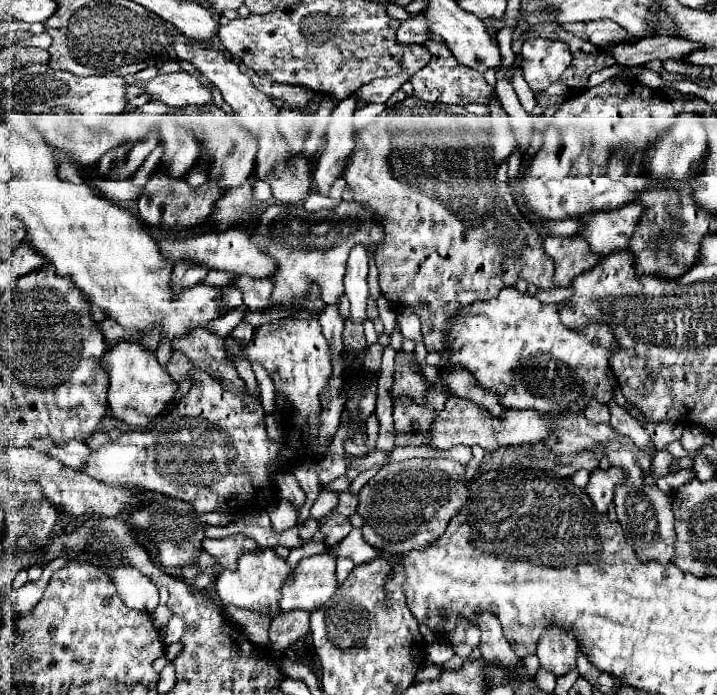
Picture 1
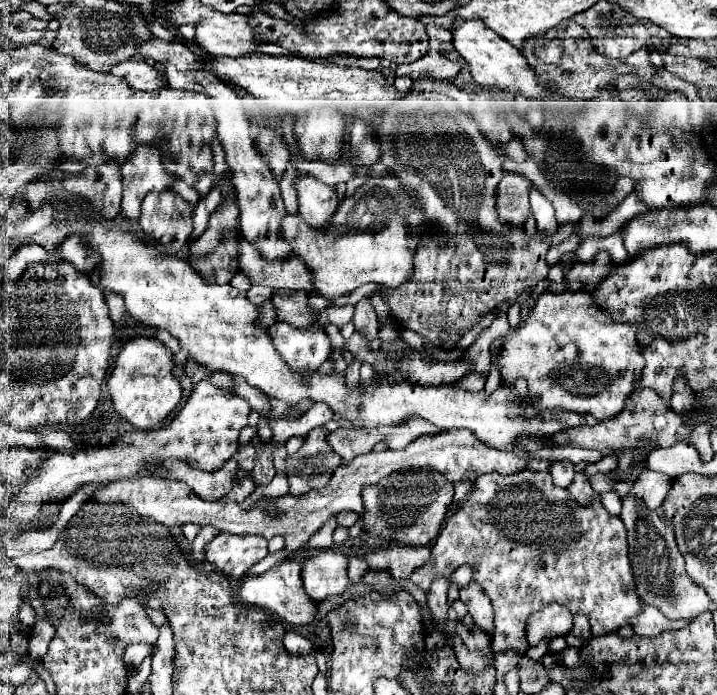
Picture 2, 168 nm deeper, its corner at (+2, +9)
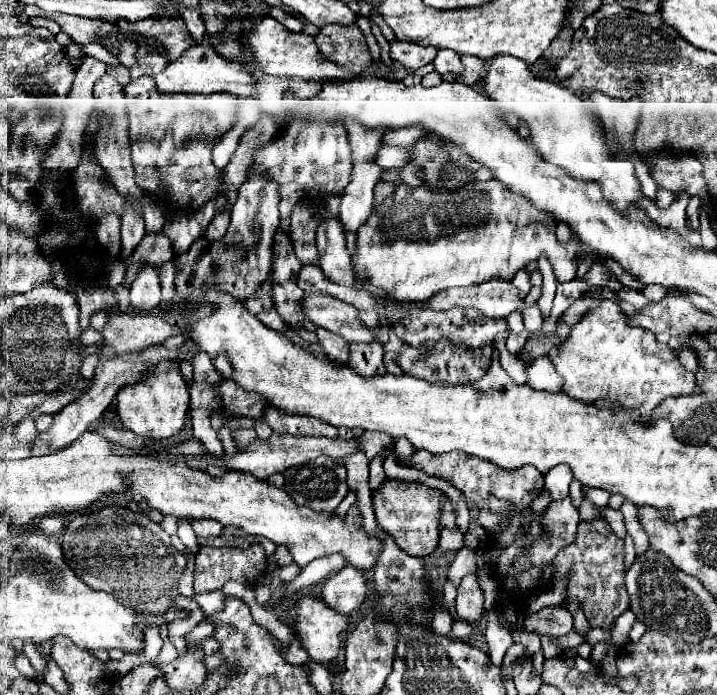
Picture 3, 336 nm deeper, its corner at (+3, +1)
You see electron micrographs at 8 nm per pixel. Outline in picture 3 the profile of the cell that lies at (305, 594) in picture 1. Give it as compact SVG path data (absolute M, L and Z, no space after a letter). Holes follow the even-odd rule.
M344 566L324 584L322 596L332 610L340 614L354 614L368 596L368 580L358 568Z

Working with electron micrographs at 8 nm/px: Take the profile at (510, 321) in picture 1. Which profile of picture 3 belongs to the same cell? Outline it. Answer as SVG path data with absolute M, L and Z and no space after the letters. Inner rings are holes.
M600 300L598 306L582 316L580 322L574 324L570 338L560 346L556 354L550 356L552 364L556 366L558 374L566 380L564 382L564 392L570 394L572 398L584 400L588 404L600 402L600 400L612 400L618 402L624 410L636 412L642 416L644 424L650 422L652 410L668 396L682 396L682 394L692 394L698 392L696 378L690 370L686 370L674 350L668 344L660 344L652 332L646 328L636 328L626 324L626 314L622 308L616 304L616 300Z

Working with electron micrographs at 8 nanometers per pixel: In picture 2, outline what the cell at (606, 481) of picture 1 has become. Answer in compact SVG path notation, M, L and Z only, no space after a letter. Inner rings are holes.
M579 472L579 474L575 474L575 480L573 480L573 484L569 486L569 494L571 494L571 498L573 498L575 502L589 506L589 504L593 502L595 490L591 488L591 482L589 482L589 478L587 478L583 472Z

